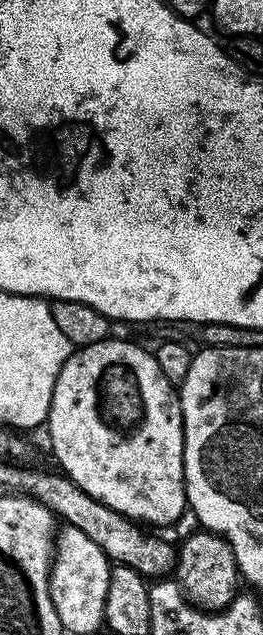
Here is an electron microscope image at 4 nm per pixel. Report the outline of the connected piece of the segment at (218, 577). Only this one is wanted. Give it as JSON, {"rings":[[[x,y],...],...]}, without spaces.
{"rings":[[[196,531],[180,542],[177,550],[177,568],[175,580],[182,593],[194,607],[206,611],[226,609],[239,595],[237,581],[239,574],[235,563],[235,551],[218,533]]]}

